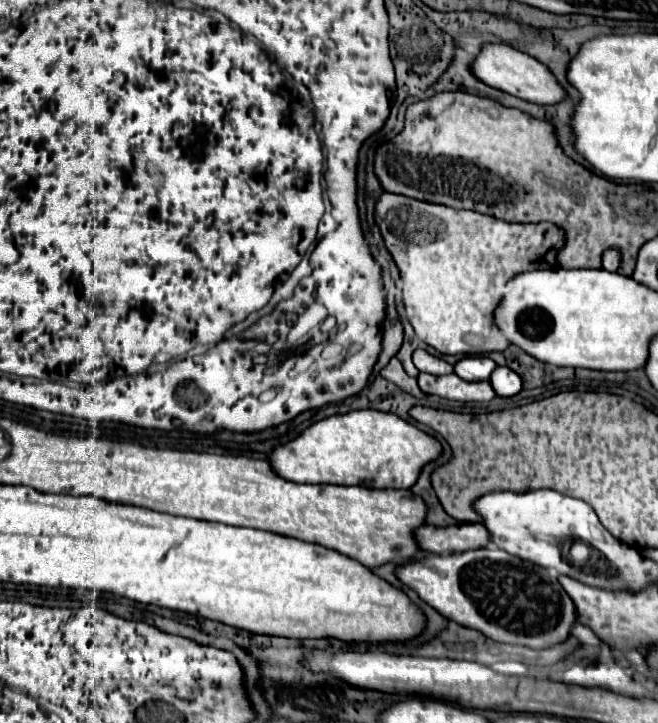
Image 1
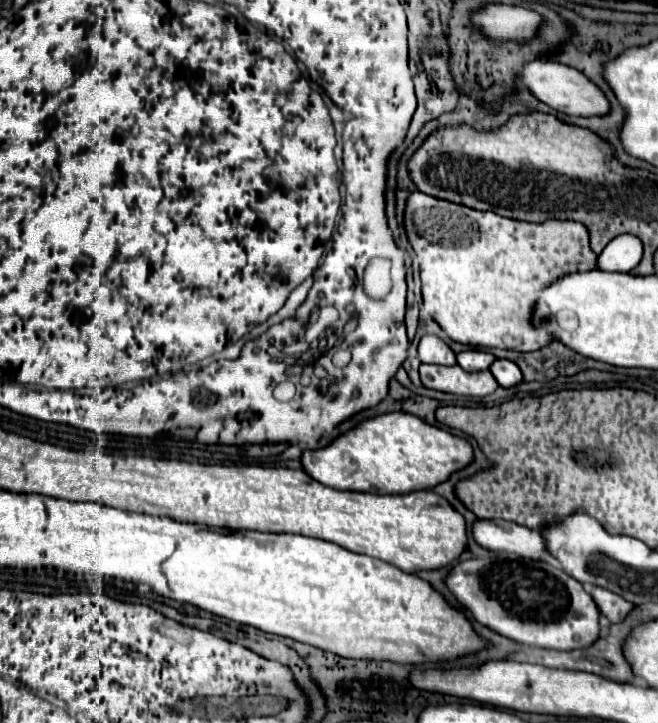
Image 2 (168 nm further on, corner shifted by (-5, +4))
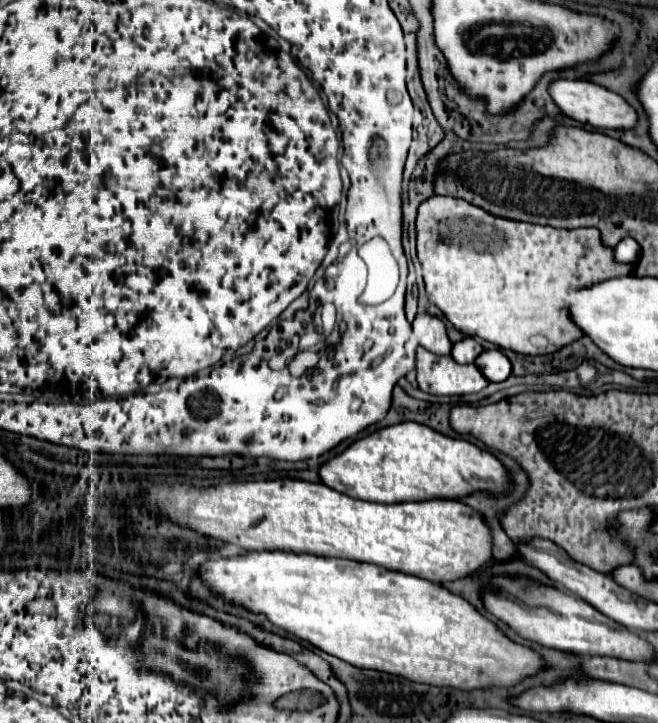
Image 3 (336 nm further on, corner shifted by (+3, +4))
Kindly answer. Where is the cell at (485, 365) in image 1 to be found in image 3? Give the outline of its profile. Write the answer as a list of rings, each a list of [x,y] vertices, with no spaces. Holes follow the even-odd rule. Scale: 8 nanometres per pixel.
[[[464,338],[454,344],[452,348],[452,358],[460,364],[472,364],[482,352],[482,346],[474,338]]]

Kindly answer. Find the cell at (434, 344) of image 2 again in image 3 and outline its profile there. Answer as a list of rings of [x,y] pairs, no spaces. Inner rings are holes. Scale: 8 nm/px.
[[[416,314],[414,322],[414,334],[418,336],[418,342],[420,346],[428,348],[430,352],[438,354],[438,356],[446,356],[450,354],[452,350],[452,342],[448,338],[448,332],[446,332],[446,324],[436,318],[436,316],[430,316],[430,314]]]

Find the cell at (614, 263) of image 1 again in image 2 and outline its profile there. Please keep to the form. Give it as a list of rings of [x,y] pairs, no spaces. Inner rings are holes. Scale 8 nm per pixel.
[[[632,234],[616,236],[598,256],[596,268],[610,272],[630,272],[642,258],[642,242]]]

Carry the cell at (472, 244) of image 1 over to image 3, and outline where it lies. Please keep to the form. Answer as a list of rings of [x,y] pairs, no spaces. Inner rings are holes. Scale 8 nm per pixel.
[[[432,196],[422,202],[416,228],[416,248],[430,300],[460,332],[518,354],[552,354],[580,340],[584,332],[580,332],[568,316],[566,292],[578,292],[580,288],[588,288],[588,284],[630,276],[636,268],[636,264],[616,262],[614,248],[602,244],[600,230],[596,228],[558,230],[552,226],[516,222],[492,216],[478,206],[450,196]]]

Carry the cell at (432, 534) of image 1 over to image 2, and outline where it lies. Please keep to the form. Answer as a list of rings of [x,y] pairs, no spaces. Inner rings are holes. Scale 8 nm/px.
[[[476,520],[472,536],[482,548],[506,552],[518,558],[540,560],[546,550],[540,532],[504,520]]]

